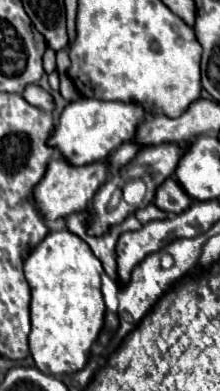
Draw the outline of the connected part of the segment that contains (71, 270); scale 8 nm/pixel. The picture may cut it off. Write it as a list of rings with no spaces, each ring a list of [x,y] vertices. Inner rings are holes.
[[[69,230],[47,234],[25,260],[25,278],[31,286],[29,346],[35,366],[45,374],[75,374],[87,366],[105,318],[101,274],[103,266],[91,248]]]

